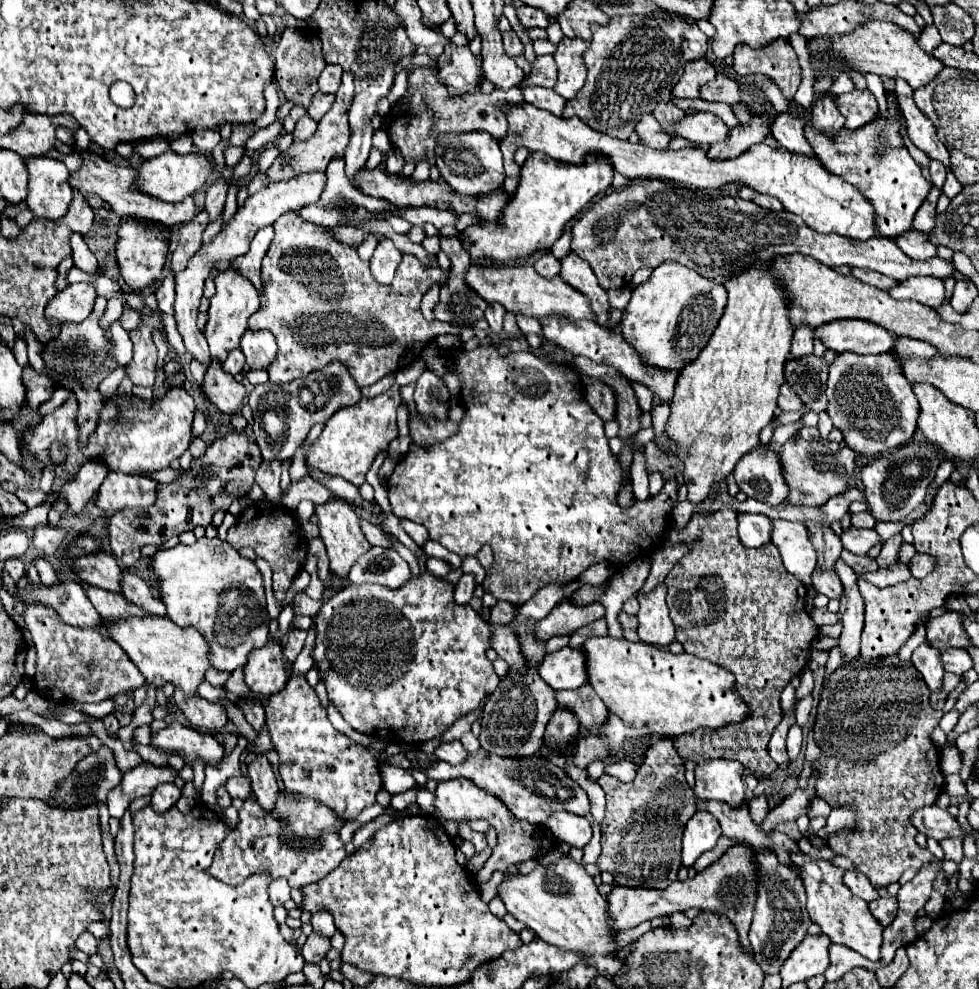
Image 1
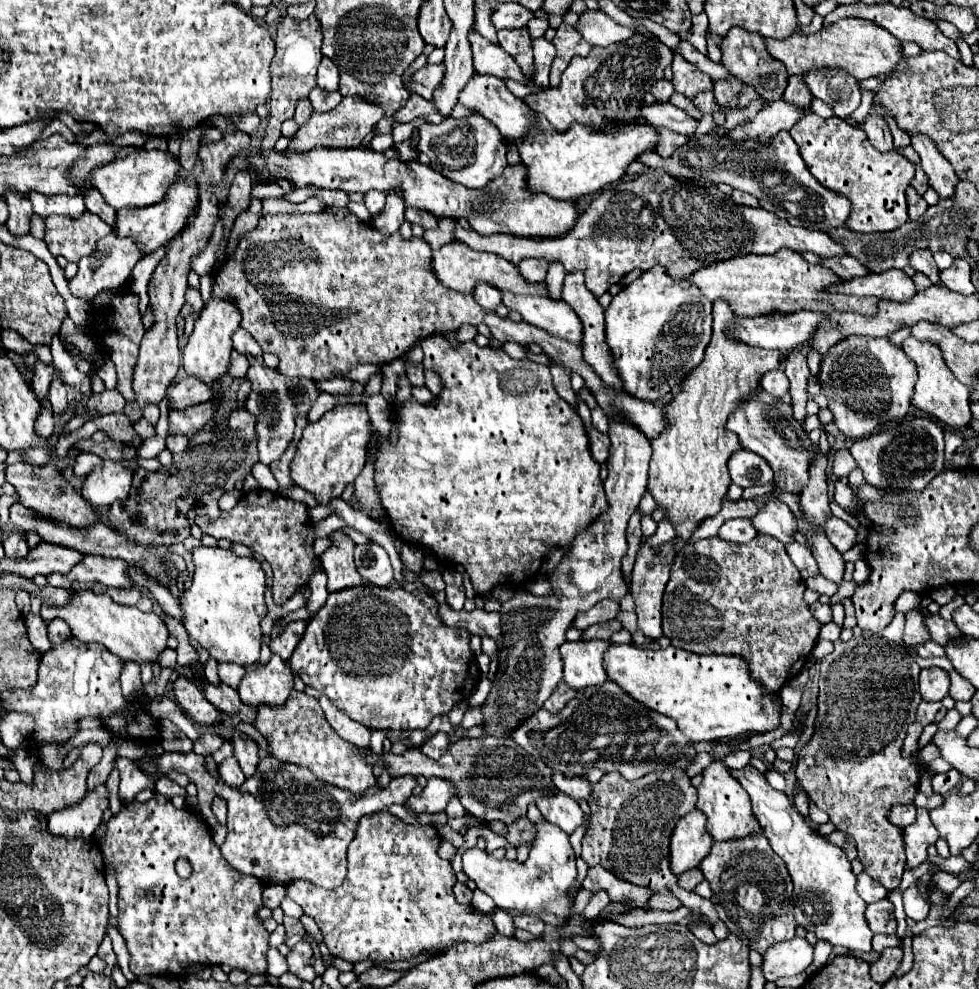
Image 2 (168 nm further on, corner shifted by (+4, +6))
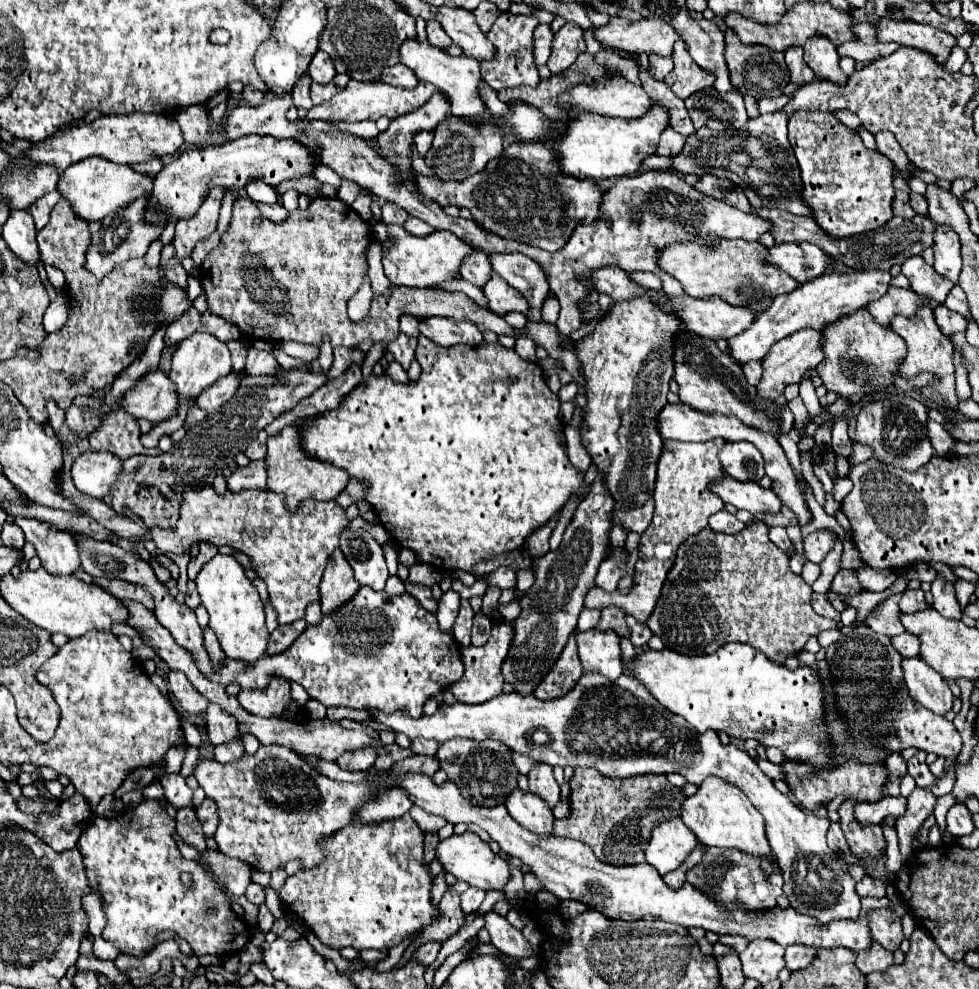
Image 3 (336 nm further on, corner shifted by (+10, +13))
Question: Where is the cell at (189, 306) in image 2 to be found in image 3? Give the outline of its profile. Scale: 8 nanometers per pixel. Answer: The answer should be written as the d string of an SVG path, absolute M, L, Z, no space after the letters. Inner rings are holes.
M172 258L168 264L166 264L166 276L170 282L174 282L174 286L186 290L186 280L188 280L188 274L184 272L184 268Z

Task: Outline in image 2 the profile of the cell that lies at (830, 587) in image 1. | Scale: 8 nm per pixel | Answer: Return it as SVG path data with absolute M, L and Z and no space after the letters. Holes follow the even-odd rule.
M790 541L786 545L786 553L788 557L792 559L792 563L798 567L798 569L806 569L810 573L810 577L814 577L818 573L818 565L810 553L810 549L798 541Z

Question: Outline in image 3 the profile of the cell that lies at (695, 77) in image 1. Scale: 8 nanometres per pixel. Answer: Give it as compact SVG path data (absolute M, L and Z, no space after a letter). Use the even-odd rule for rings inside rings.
M678 40L674 44L674 70L664 78L664 82L668 84L668 88L678 96L678 98L688 98L690 94L698 92L698 90L706 90L714 84L714 74L702 70L688 54L686 44L682 40Z

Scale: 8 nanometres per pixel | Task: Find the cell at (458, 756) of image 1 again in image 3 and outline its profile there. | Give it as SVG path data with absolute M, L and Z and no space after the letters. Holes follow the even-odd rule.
M414 738L412 740L412 746L410 746L410 750L414 752L414 754L426 754L426 756L434 756L436 754L436 750L438 750L438 742L430 742L428 738Z

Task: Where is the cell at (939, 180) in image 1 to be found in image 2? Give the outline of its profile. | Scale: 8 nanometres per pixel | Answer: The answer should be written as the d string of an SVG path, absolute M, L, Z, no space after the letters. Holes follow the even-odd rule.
M916 169L916 175L912 177L910 185L912 185L912 187L918 191L918 195L924 195L924 193L926 193L926 189L928 189L928 179L924 177L924 171Z

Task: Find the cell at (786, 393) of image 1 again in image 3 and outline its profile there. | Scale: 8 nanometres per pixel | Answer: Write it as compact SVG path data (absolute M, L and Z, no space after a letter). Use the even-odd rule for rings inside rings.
M760 360L742 364L742 370L744 370L746 380L748 380L752 386L756 386L756 384L762 380L762 362L760 362Z

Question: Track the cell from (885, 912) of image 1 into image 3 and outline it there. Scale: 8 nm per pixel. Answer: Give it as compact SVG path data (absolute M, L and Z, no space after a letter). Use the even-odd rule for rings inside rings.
M890 908L870 910L870 934L878 944L882 944L892 952L900 948L900 942L904 938L900 918Z

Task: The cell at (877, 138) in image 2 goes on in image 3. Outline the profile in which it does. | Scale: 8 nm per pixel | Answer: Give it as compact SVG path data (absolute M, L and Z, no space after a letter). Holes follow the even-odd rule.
M880 130L874 138L876 138L876 148L878 148L882 154L886 154L886 156L896 164L898 170L908 170L908 158L906 158L904 150L900 148L900 144L896 142L894 134Z

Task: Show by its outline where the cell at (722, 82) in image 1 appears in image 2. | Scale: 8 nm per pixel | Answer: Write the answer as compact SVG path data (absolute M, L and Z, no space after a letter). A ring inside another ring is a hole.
M712 91L710 93L698 93L694 97L694 105L702 111L702 115L712 115L716 111L722 111L718 105L716 105L716 99L712 97Z

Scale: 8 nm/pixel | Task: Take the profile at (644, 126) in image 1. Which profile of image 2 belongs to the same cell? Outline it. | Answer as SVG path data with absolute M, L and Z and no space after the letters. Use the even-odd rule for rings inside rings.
M656 129L656 131L660 133L660 141L658 141L658 147L656 147L656 153L660 157L670 157L678 147L682 147L682 145L688 143L686 135L674 133L670 129Z

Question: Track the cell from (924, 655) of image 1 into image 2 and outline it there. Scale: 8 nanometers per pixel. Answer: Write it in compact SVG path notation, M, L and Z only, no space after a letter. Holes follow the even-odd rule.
M926 667L920 671L922 701L942 701L950 689L950 675L940 667Z

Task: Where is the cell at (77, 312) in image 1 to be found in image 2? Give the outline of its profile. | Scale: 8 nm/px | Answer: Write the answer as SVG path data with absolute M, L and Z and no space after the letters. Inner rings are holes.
M108 235L104 239L100 239L96 243L94 253L90 253L88 257L82 257L78 263L78 275L70 281L70 291L74 297L78 299L86 299L92 301L100 291L104 289L112 289L116 285L124 285L134 269L134 265L142 259L142 253L138 249L136 243L112 243L108 247Z

